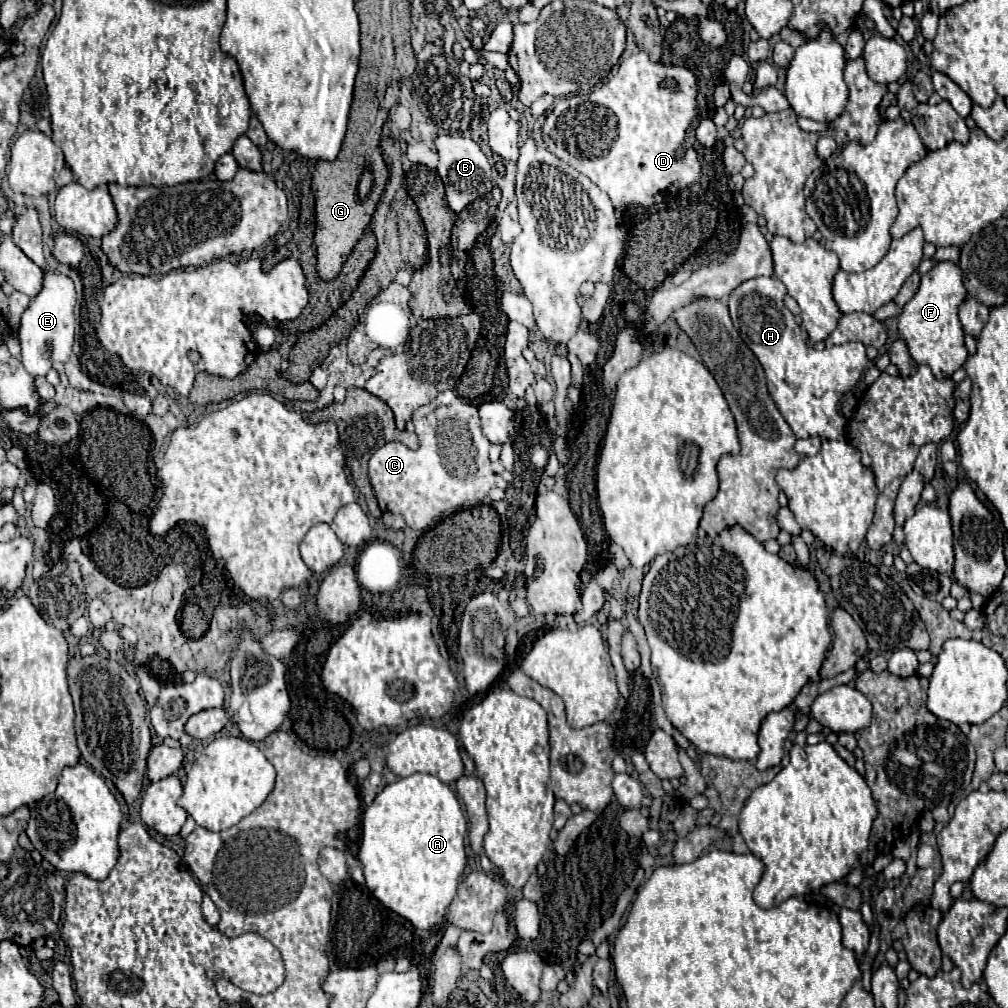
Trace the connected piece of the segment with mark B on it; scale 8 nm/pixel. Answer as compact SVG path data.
M440 135L436 139L440 163L438 173L442 177L444 189L446 189L446 201L454 213L460 213L466 205L476 201L478 197L484 197L492 191L492 165L488 157L482 153L482 149L468 137L462 135Z

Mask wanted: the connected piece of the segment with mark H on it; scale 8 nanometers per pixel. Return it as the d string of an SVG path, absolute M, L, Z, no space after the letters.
M756 277L744 281L730 295L730 315L740 315L740 337L762 363L768 379L768 391L780 413L798 439L822 435L824 439L844 439L846 419L838 413L842 395L856 385L866 365L866 347L862 343L846 343L838 347L812 349L800 337L794 315L784 307L786 287L772 277Z

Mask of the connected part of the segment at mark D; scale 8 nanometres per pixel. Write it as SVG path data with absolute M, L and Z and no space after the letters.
M638 51L618 65L618 71L600 87L586 95L560 99L542 127L542 139L550 153L590 177L602 191L608 193L616 209L640 205L642 209L662 203L668 195L684 189L700 179L698 153L684 149L686 129L696 117L696 79L686 67L652 63L646 53Z

